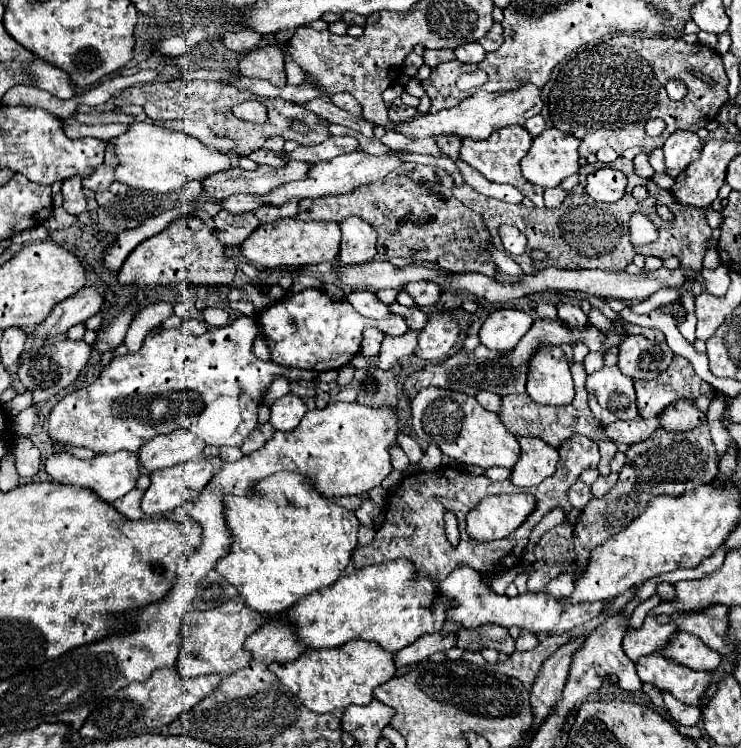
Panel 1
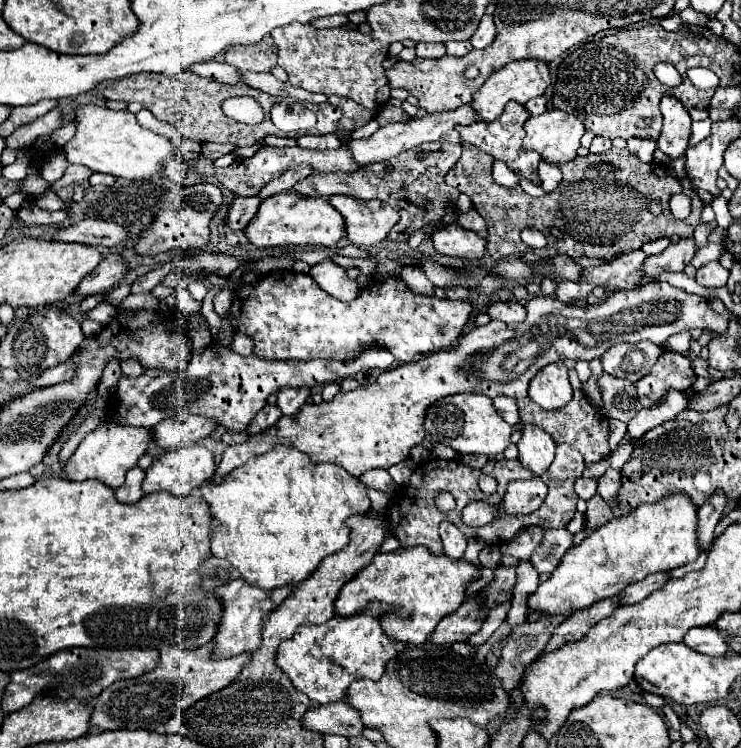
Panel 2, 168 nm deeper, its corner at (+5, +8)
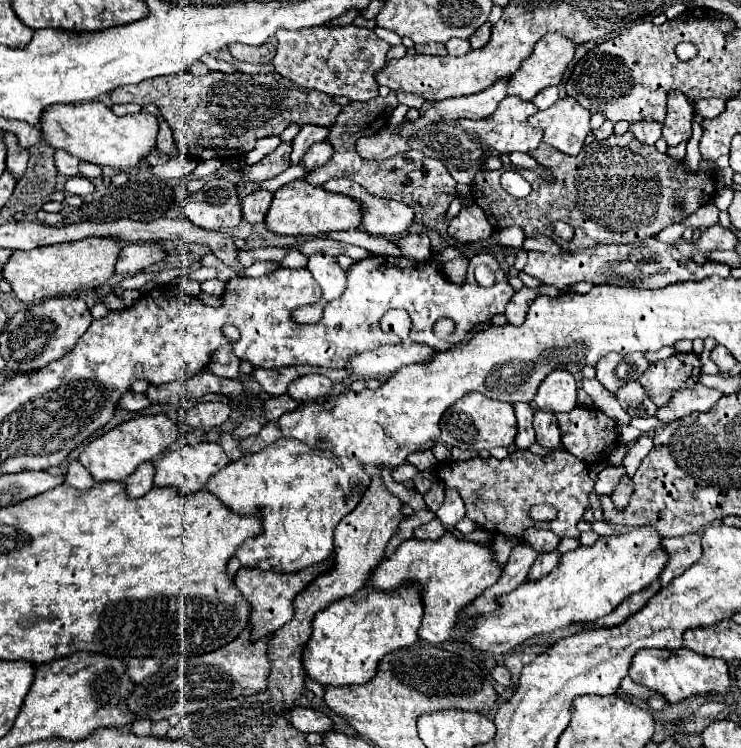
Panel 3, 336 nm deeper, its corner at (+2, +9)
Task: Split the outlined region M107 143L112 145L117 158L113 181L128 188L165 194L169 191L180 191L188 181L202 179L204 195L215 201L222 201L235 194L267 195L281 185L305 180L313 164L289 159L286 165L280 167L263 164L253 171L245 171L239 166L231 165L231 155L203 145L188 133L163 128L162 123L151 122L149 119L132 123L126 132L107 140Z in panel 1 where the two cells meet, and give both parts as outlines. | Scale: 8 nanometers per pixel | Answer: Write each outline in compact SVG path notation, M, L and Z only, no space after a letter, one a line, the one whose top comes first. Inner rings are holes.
M151 120L132 123L126 132L107 140L116 153L117 165L113 169L113 181L128 188L165 194L180 191L183 185L194 179L202 179L230 168L231 155L203 145L188 133L163 128L162 123Z
M289 159L286 165L258 165L253 171L233 167L214 173L203 180L203 192L208 198L222 201L235 194L263 196L284 184L305 180L313 163Z

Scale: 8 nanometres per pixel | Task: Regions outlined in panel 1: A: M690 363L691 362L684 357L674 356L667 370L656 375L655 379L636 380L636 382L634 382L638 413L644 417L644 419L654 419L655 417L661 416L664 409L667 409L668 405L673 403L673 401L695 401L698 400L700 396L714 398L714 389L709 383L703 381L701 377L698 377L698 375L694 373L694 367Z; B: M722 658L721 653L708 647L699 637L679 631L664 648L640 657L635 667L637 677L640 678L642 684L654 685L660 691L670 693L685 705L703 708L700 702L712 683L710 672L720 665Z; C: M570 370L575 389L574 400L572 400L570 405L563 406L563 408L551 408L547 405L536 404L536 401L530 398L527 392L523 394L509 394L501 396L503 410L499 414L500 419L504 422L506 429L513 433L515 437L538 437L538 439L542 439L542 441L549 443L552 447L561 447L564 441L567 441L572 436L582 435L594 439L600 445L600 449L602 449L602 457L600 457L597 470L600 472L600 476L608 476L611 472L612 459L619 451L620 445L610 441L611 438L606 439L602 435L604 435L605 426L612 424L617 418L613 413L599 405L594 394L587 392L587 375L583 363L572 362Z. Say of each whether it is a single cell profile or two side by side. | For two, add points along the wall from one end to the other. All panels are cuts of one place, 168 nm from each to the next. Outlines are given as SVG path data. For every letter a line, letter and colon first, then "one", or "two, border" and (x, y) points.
A: one
B: two, border (658, 652), (668, 655), (689, 668), (707, 670), (709, 672)
C: two, border (589, 394), (586, 400), (591, 413), (604, 426)

